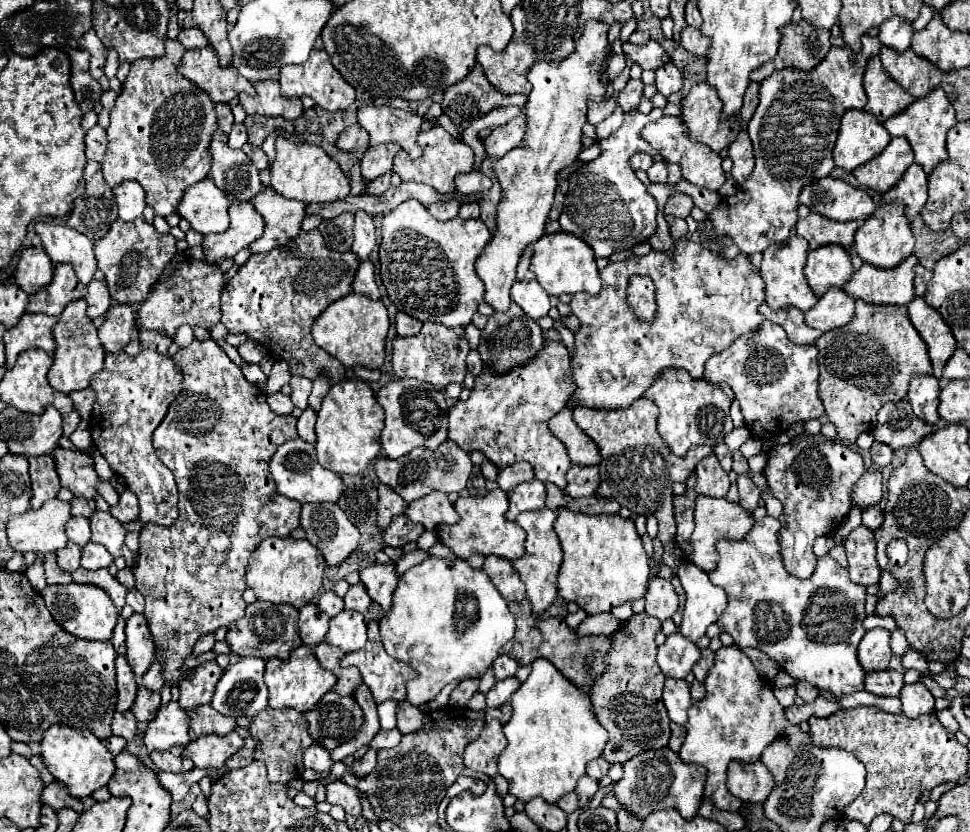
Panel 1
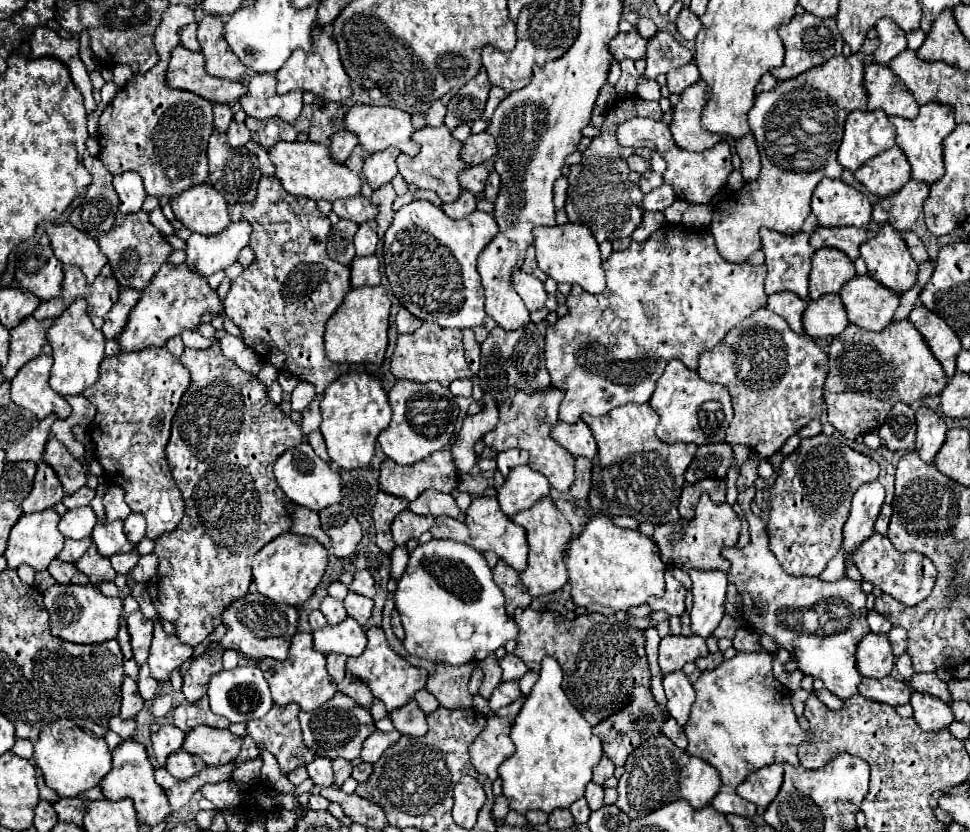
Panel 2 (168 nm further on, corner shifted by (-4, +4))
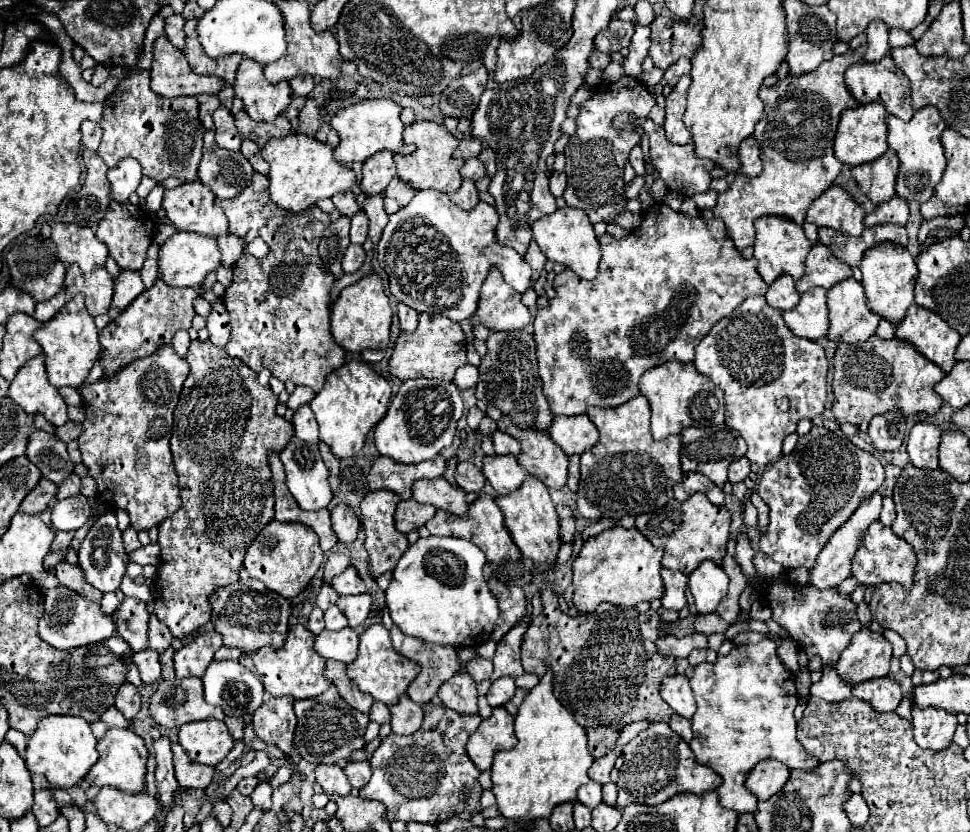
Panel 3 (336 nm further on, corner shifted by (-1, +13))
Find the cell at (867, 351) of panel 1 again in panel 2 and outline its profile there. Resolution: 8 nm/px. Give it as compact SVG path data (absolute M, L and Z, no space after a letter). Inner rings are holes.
M908 318L890 322L876 334L848 324L828 348L828 366L830 372L824 384L828 422L848 440L878 430L880 426L874 424L882 424L896 402L912 404L924 396L940 394L948 382L944 370L940 370L940 362L932 358L932 352L924 346L924 338L916 334Z

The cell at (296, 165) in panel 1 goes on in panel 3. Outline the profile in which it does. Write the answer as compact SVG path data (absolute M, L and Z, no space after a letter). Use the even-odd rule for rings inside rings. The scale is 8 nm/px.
M295 133L281 139L269 139L261 149L261 155L269 163L271 201L289 213L301 213L307 207L315 205L319 199L333 197L339 191L353 189L353 193L359 193L355 173L333 159L333 149L329 145L307 135Z

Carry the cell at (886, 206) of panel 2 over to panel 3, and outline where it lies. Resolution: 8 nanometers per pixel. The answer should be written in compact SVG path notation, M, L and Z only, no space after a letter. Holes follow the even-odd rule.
M893 197L887 203L881 203L873 213L869 213L863 221L865 227L875 227L875 225L885 225L885 223L893 223L893 225L905 225L909 217L909 207L907 201L901 197Z

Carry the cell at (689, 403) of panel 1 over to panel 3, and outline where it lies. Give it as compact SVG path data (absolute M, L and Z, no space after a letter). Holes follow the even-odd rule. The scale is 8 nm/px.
M667 361L659 367L643 373L639 391L651 405L651 431L657 441L667 435L681 433L685 427L709 427L725 423L725 399L721 389L705 375L701 375L693 363Z

